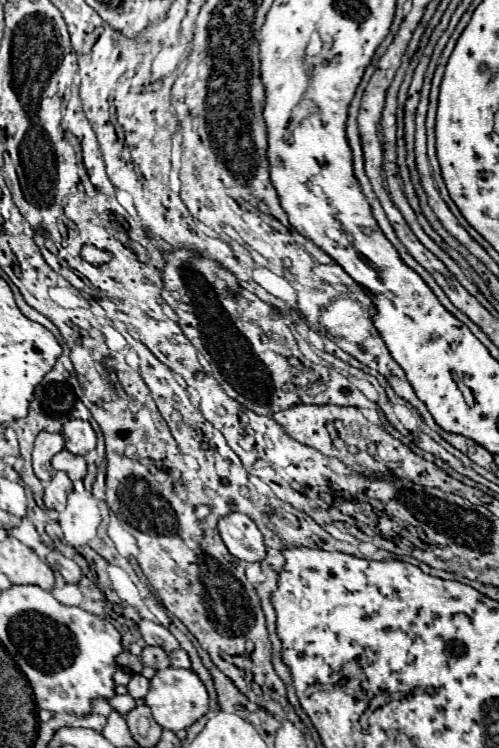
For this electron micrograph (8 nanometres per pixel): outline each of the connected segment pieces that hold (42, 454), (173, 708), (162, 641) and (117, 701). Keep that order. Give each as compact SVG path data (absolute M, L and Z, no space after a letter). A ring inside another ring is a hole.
M40 432L40 436L36 438L36 444L34 444L34 450L32 450L32 466L34 466L34 474L42 482L48 482L54 476L54 468L50 462L60 450L64 450L62 434Z
M168 666L168 668L156 672L156 676L150 680L150 690L144 700L150 706L156 722L162 728L168 728L174 732L182 730L182 728L190 728L200 716L204 716L208 712L208 692L206 692L204 684L200 682L198 674L194 674L192 670L174 668L174 666Z
M140 618L136 624L138 624L140 636L146 642L146 646L160 646L166 652L172 652L172 650L180 648L178 642L176 642L176 638L162 624L146 620L146 618Z
M124 694L124 696L114 696L112 700L110 700L110 706L116 710L116 712L120 712L120 714L126 714L126 712L130 712L134 706L136 706L136 700L130 696L130 694Z

